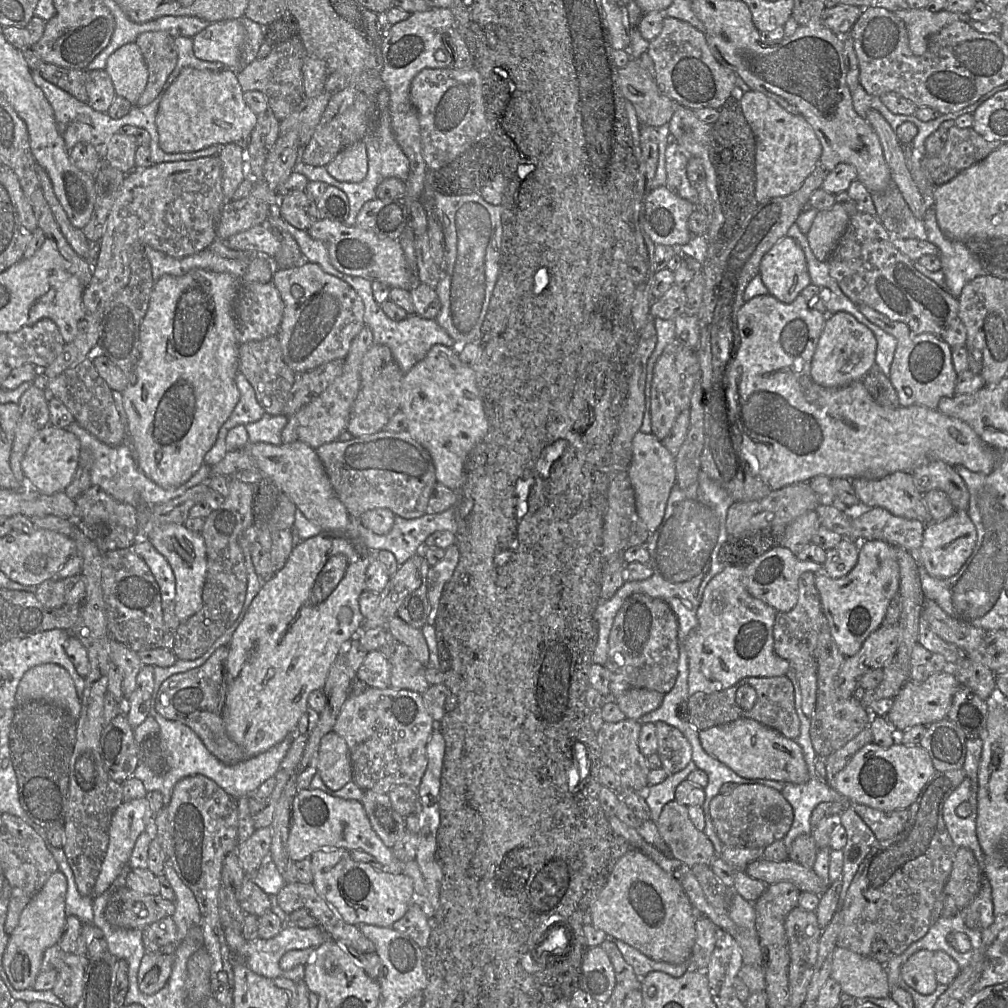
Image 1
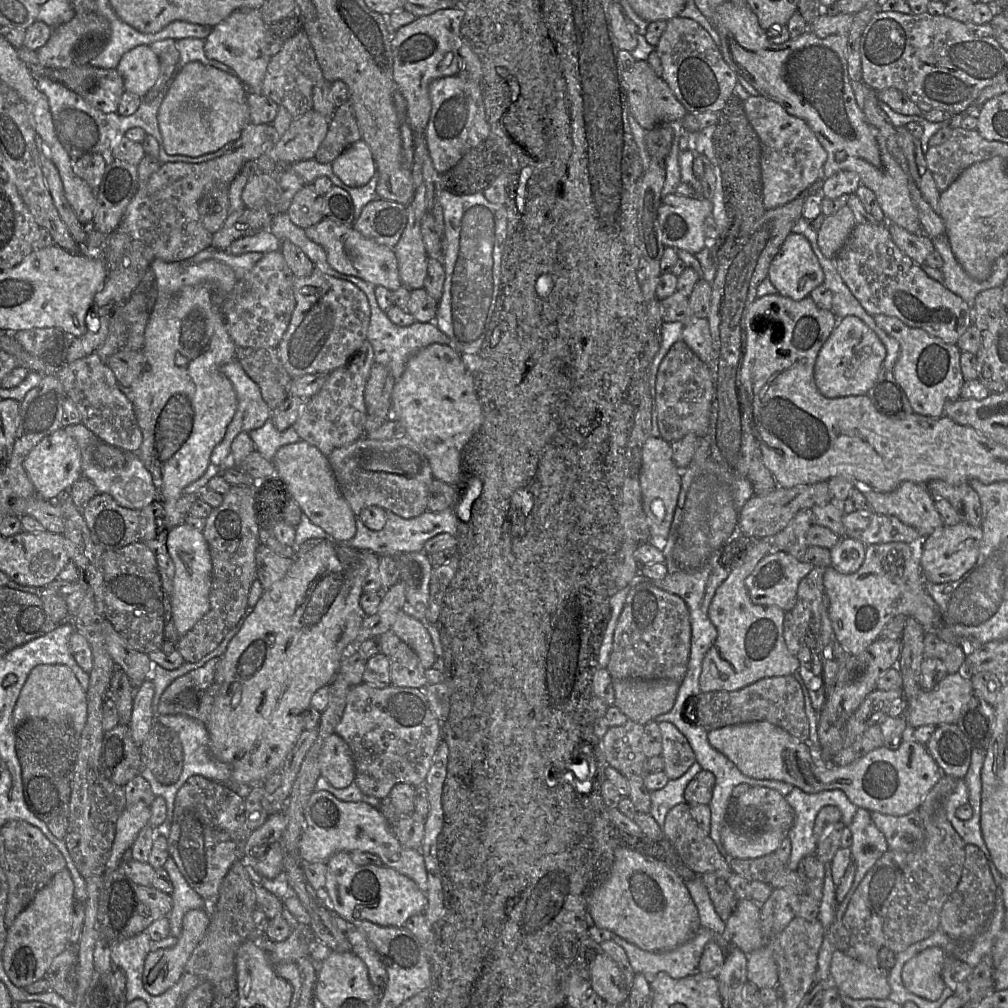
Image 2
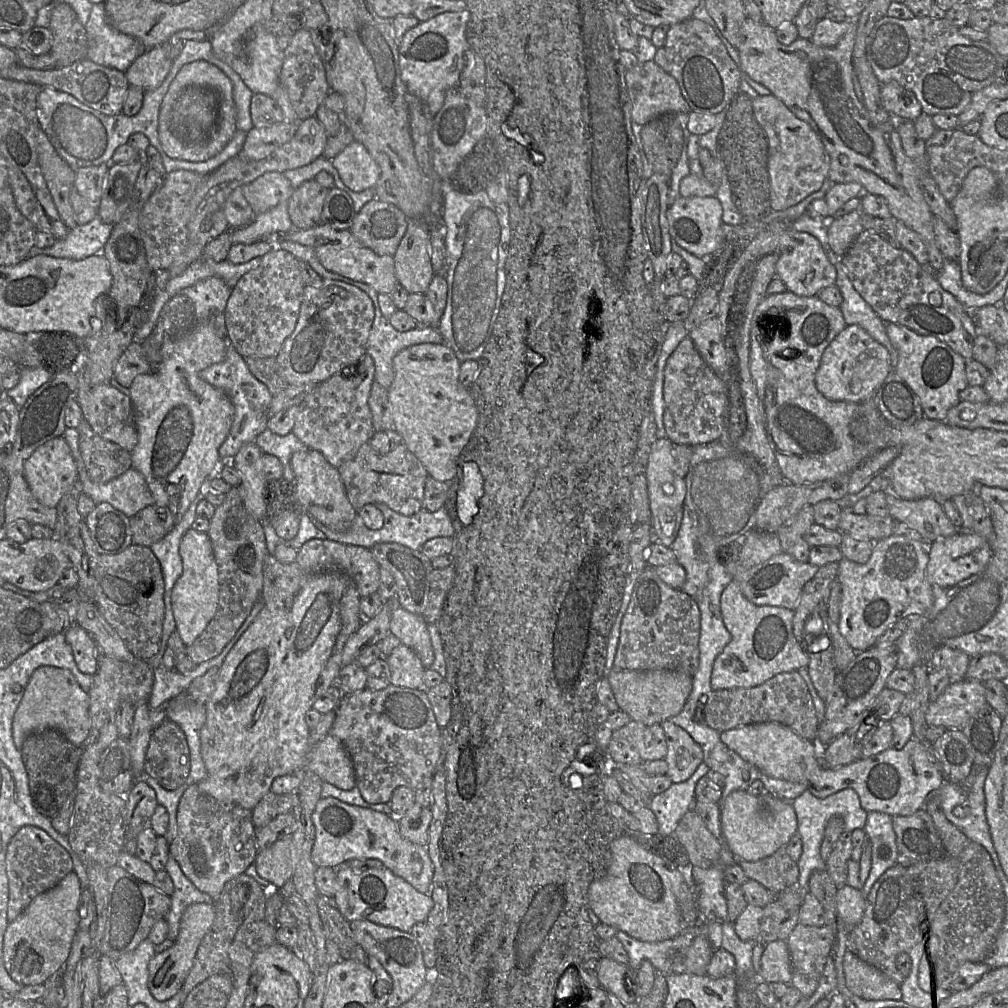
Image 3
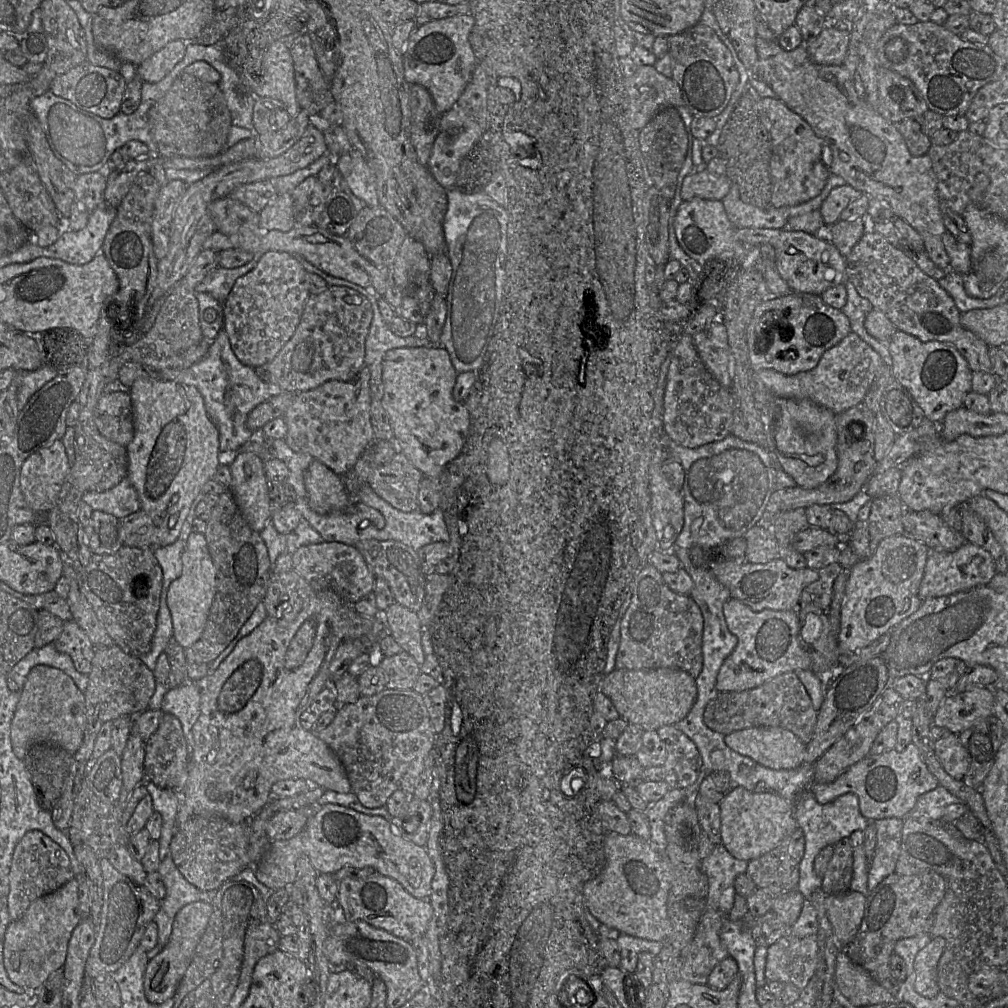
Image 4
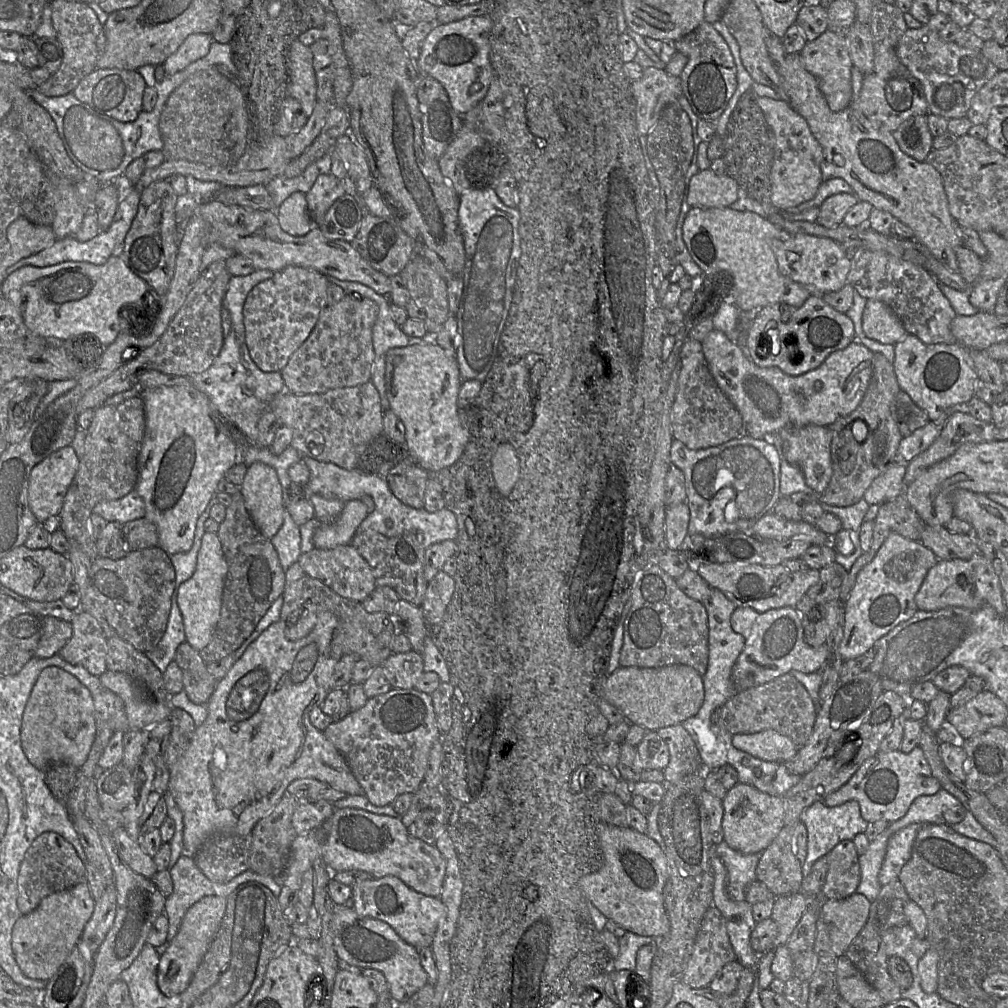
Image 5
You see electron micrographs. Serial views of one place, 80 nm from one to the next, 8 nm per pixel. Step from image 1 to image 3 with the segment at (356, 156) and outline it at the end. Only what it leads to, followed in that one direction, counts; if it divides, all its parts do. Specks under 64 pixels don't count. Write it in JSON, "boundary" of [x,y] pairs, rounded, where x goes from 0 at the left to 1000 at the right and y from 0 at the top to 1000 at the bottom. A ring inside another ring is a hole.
{"boundary":[[[350,140],[329,159],[340,182],[348,188],[358,190],[371,187],[377,174],[377,169],[363,146]]]}

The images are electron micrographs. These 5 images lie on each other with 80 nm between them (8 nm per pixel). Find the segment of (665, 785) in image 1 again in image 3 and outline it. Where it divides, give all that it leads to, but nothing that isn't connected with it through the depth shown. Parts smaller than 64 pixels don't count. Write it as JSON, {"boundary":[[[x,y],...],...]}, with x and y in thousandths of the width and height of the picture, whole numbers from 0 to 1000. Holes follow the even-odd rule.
{"boundary":[[[697,756],[683,774],[667,777],[658,787],[647,789],[644,802],[651,811],[654,828],[668,828],[678,809],[688,804],[690,778],[703,764]]]}

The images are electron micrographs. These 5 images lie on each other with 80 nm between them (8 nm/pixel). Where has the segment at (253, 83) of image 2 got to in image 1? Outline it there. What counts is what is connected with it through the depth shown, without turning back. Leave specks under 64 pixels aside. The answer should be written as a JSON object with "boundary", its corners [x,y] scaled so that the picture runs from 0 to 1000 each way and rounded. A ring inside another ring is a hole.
{"boundary":[[[227,19],[207,23],[191,38],[191,53],[202,61],[220,63],[223,66],[236,70],[239,64],[239,52],[243,38],[243,28],[238,19]]]}

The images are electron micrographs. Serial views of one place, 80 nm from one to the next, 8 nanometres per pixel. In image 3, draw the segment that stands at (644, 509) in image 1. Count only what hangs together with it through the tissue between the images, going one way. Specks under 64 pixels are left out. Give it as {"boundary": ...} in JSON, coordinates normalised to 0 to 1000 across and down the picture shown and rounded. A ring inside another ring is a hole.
{"boundary":[[[653,435],[647,441],[644,451],[641,475],[646,506],[648,532],[653,539],[666,544],[671,535],[678,515],[678,501],[681,490],[680,476],[667,466],[667,438],[663,435]]]}

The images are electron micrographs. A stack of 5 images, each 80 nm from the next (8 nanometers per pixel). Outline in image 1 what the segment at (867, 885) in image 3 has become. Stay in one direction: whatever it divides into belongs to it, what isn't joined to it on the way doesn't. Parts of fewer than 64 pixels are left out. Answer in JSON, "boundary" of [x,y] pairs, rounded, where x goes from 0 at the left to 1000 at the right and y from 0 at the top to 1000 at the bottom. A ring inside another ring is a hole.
{"boundary":[[[840,800],[833,808],[834,818],[840,826],[840,836],[835,842],[837,855],[835,862],[835,883],[832,892],[832,903],[836,900],[842,879],[852,861],[852,858],[871,835],[865,823],[848,806]]]}

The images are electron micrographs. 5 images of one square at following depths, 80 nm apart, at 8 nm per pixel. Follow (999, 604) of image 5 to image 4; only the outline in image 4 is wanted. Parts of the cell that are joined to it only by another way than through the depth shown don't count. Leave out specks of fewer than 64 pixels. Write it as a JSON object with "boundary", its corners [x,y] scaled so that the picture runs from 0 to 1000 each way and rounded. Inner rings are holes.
{"boundary":[[[958,538],[946,548],[923,547],[911,591],[917,596],[921,593],[940,591],[958,586],[981,578],[988,568],[983,550],[962,538]]]}

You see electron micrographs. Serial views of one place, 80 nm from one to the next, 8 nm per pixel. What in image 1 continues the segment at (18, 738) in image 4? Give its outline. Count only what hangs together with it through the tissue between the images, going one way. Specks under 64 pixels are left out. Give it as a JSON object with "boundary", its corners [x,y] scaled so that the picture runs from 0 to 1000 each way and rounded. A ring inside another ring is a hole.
{"boundary":[[[41,659],[26,666],[18,680],[16,692],[19,698],[30,695],[54,698],[67,705],[75,714],[78,713],[80,706],[80,693],[70,670],[64,663],[57,659]]]}

